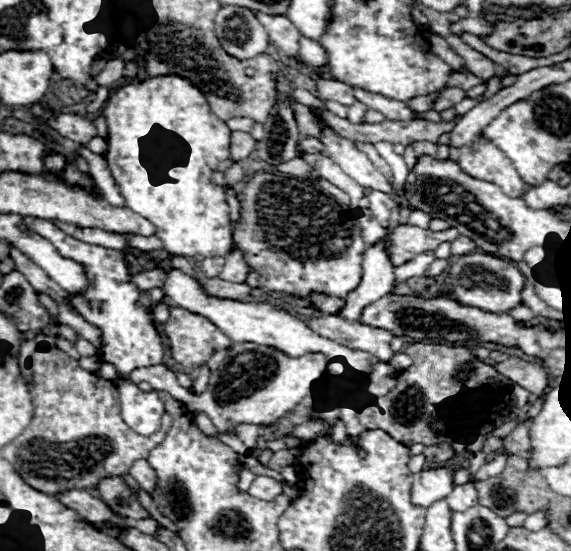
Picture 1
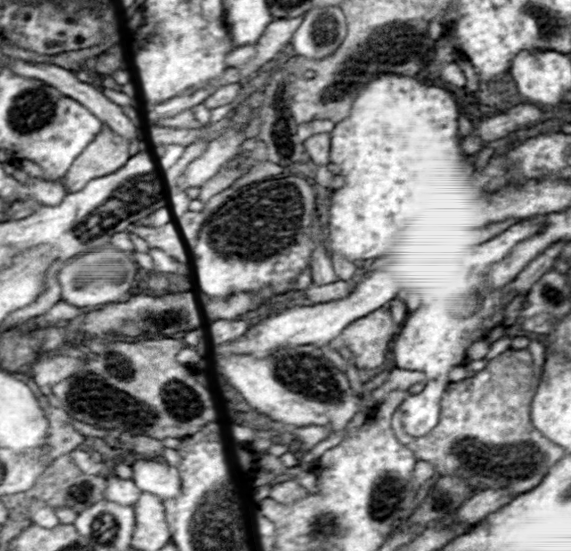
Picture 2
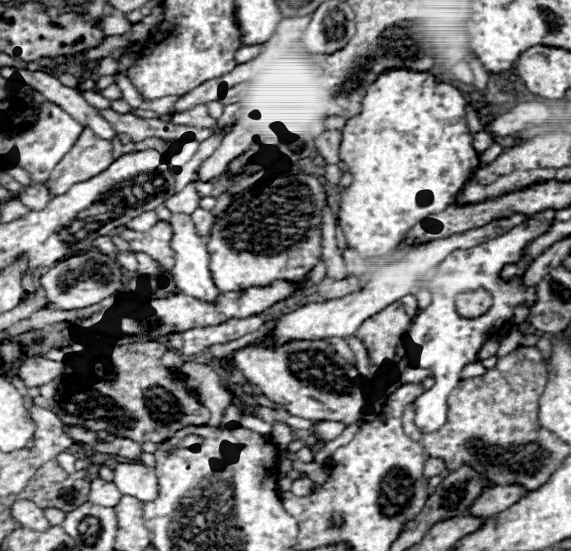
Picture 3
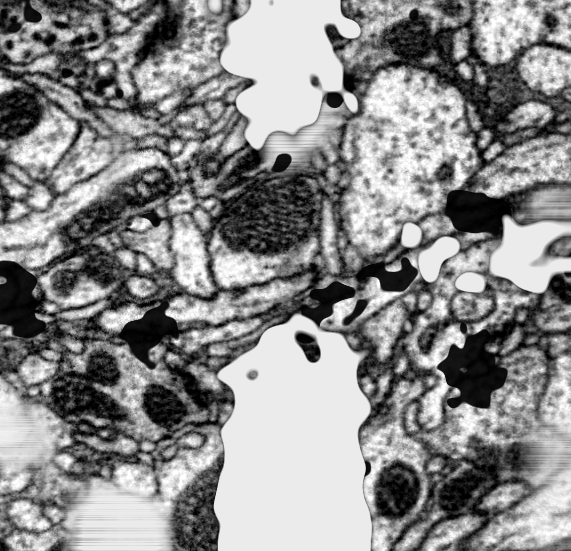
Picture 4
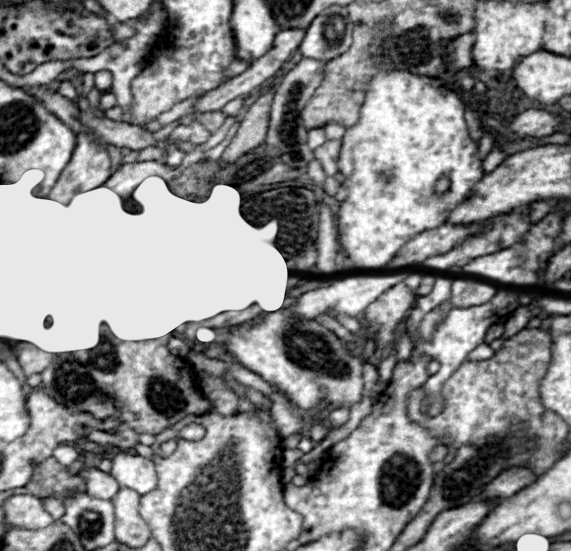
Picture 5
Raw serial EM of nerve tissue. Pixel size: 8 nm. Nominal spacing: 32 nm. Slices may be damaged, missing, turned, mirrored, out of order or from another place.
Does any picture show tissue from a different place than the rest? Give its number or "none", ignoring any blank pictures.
none

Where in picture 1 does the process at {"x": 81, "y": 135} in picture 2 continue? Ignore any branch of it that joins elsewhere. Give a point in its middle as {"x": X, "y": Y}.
{"x": 551, "y": 127}

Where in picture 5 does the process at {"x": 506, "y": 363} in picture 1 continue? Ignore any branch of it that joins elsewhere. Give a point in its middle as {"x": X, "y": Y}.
{"x": 33, "y": 358}

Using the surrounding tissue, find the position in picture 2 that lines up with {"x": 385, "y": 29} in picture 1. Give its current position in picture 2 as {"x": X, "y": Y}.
{"x": 169, "y": 33}

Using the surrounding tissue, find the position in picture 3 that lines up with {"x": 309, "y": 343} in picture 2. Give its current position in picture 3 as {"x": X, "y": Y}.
{"x": 323, "y": 339}

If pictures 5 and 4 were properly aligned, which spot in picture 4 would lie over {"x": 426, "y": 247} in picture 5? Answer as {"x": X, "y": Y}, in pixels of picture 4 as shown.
{"x": 428, "y": 231}

